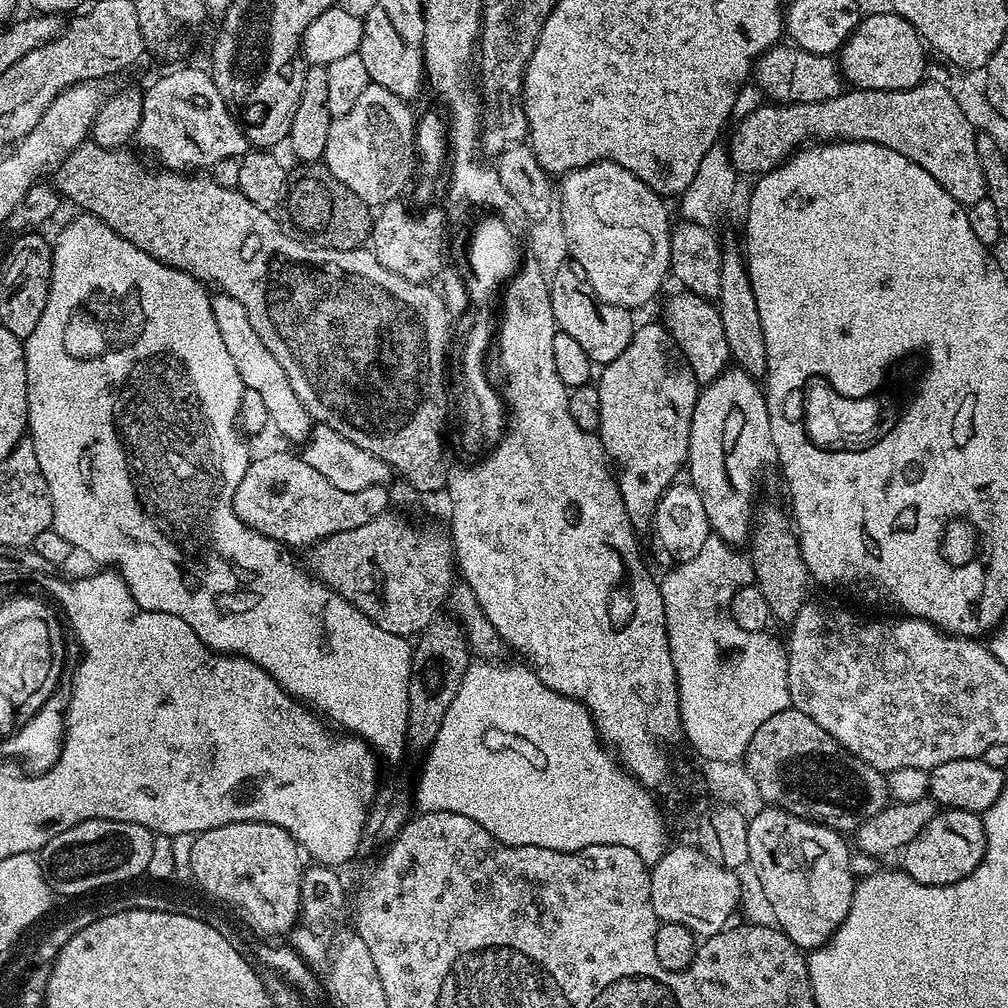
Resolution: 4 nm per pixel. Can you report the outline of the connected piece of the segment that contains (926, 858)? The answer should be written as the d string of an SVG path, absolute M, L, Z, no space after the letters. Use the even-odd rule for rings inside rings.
M953 808L940 810L933 820L926 822L918 838L903 848L902 868L910 878L926 886L946 886L969 876L982 862L985 850L984 821L977 813Z

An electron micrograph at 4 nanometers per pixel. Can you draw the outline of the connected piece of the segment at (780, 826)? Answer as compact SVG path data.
M771 806L761 807L761 812L754 815L748 821L748 841L750 842L750 850L748 851L747 867L752 868L752 872L756 875L756 880L760 883L760 892L764 895L764 900L768 903L768 908L772 911L771 919L774 921L775 927L785 932L790 938L790 942L794 942L802 950L811 950L813 948L821 948L831 936L840 928L840 923L846 918L846 914L850 914L850 906L852 905L852 896L856 893L857 877L852 877L852 864L848 861L848 844L841 833L835 832L834 829L828 828L825 824L816 824L814 821L803 816L795 816L781 808Z

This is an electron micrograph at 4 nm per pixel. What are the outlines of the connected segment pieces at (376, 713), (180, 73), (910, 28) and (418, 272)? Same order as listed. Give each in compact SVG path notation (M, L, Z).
M87 214L77 217L57 234L56 240L54 236L46 310L42 310L38 326L34 326L34 334L22 342L26 358L28 432L38 454L38 466L42 466L42 478L46 478L46 486L50 486L52 529L62 534L62 538L66 538L77 553L85 552L90 559L100 563L97 565L111 566L119 572L134 602L138 602L142 610L174 614L174 618L182 618L182 622L186 622L186 626L190 626L190 630L194 630L194 634L198 634L198 638L202 638L204 645L213 652L244 656L262 666L262 670L269 672L285 692L322 714L323 719L337 729L371 744L383 759L385 756L388 760L396 760L405 755L413 645L405 637L389 634L382 630L382 626L374 626L362 610L346 602L346 598L325 584L317 582L307 567L300 565L299 568L292 557L295 555L285 550L277 540L271 540L246 526L232 508L238 482L242 482L250 463L248 444L238 427L245 386L242 378L238 378L238 370L234 370L233 360L226 354L222 334L218 334L209 289L190 273L179 272L135 248L129 240L123 240L96 217Z
M176 68L165 76L160 76L144 92L142 122L138 126L135 139L153 156L157 165L168 170L211 170L223 160L235 160L249 151L248 139L232 111L226 106L218 86L214 86L211 75L200 68Z
M885 10L876 12L873 16L865 15L860 25L850 34L850 38L840 47L838 63L844 79L852 88L866 90L910 90L914 86L923 84L926 79L924 71L928 68L928 56L924 40L916 32L916 27L897 12Z
M403 199L391 200L375 213L370 233L370 250L378 262L386 266L386 270L394 270L394 274L410 282L423 284L435 281L435 276L444 264L444 250L446 254L444 216L436 208L411 212L404 203Z

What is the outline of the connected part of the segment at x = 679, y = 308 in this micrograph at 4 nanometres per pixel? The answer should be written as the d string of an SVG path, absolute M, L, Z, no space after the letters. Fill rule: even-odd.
M676 290L676 293L664 304L662 323L668 335L672 337L673 344L686 358L697 385L703 386L714 382L714 378L718 378L718 374L722 374L724 369L729 367L726 334L722 330L720 312L713 301L693 292Z

